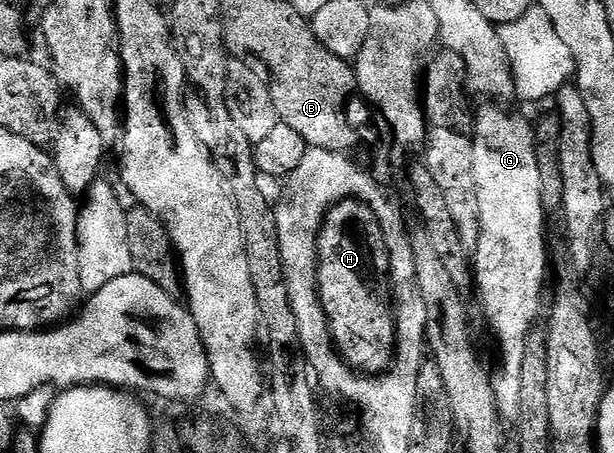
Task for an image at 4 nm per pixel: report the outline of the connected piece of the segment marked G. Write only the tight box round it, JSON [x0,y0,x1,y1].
[473,105,547,421]

